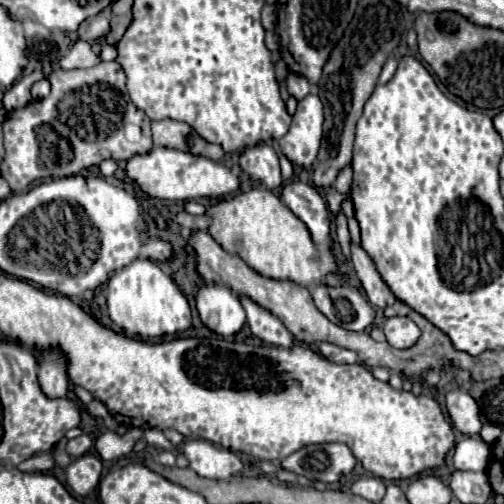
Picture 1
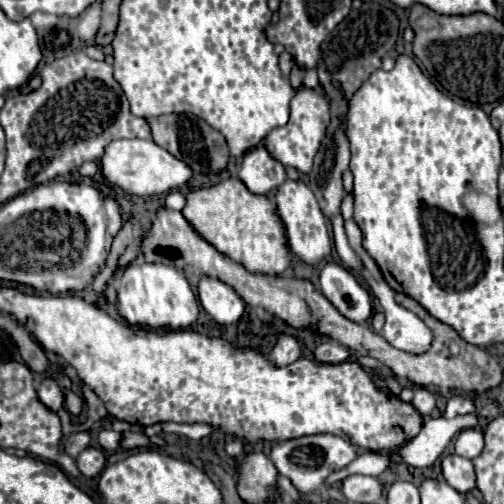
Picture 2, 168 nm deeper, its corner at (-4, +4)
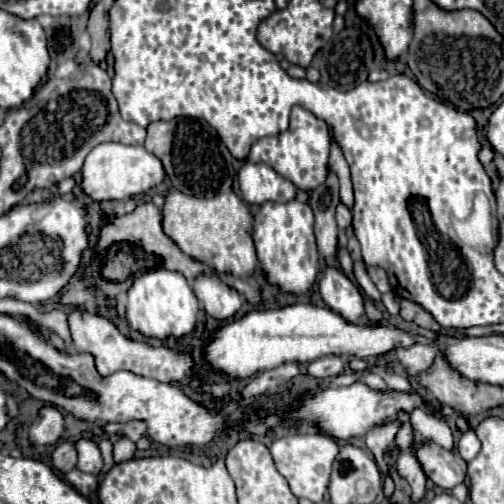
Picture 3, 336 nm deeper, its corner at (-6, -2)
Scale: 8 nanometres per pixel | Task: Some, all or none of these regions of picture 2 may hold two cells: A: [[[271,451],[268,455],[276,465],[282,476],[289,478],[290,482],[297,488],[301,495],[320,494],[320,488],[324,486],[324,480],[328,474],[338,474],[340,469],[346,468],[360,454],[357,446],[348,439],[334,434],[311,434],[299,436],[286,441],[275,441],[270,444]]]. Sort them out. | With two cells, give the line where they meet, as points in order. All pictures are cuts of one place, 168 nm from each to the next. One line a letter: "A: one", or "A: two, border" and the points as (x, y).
A: one

